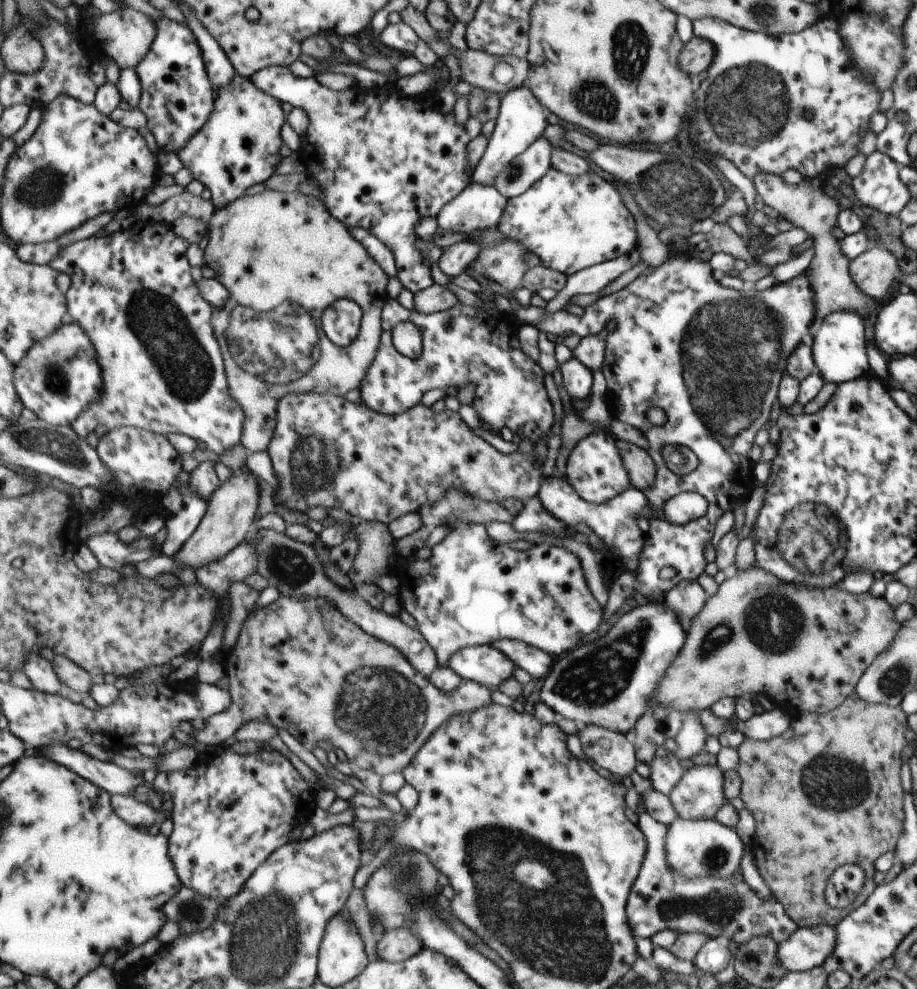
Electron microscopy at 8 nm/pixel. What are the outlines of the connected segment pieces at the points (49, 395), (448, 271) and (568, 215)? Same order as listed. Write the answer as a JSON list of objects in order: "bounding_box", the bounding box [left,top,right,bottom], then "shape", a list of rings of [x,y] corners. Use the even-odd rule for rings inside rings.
[{"bounding_box":[14,319,104,427],"shape":[[[69,319],[55,334],[35,343],[14,371],[14,383],[26,408],[54,427],[75,423],[80,414],[101,396],[104,387],[103,369],[97,356],[98,352],[85,329]]]},{"bounding_box":[438,241,479,278],"shape":[[[473,241],[454,243],[442,251],[438,266],[447,278],[453,278],[465,272],[470,263],[476,260],[479,251],[479,245]]]},{"bounding_box":[495,168,635,277],"shape":[[[550,168],[527,191],[506,200],[495,229],[507,239],[525,244],[526,250],[533,252],[542,265],[563,273],[566,277],[587,267],[616,259],[621,254],[627,255],[635,246],[635,222],[623,205],[619,192],[609,181],[590,170],[573,176]]]}]

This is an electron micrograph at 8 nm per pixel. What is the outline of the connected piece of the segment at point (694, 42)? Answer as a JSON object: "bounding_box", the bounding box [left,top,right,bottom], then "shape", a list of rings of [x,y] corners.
{"bounding_box":[679,37,714,79],"shape":[[[691,37],[679,54],[681,72],[696,79],[699,72],[703,72],[712,63],[714,50],[712,44],[703,38]]]}

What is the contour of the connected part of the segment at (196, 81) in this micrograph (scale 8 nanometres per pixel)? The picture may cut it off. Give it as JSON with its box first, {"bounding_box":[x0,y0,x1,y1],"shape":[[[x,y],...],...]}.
{"bounding_box":[136,18,216,153],"shape":[[[166,18],[155,22],[158,28],[156,42],[136,67],[143,90],[139,108],[147,118],[147,128],[153,134],[159,151],[175,153],[210,119],[216,90],[192,29]]]}

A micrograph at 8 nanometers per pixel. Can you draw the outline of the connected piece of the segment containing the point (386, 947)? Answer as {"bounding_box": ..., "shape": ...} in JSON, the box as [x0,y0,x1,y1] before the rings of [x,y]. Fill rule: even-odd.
{"bounding_box":[375,927,424,963],"shape":[[[405,927],[394,928],[383,932],[382,938],[376,941],[375,950],[378,958],[390,963],[404,962],[424,949],[420,938]]]}

